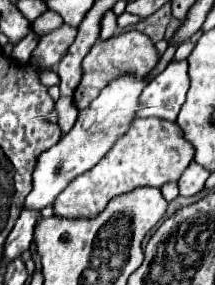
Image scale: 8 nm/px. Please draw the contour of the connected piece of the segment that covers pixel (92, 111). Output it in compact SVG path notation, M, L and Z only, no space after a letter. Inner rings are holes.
M135 77L113 79L103 89L103 93L95 101L91 101L91 105L87 109L83 109L79 113L73 129L67 135L63 135L59 139L59 143L55 143L51 149L47 149L39 157L35 171L51 171L51 179L43 173L33 175L33 189L27 195L23 209L41 211L43 207L51 205L55 201L55 197L69 185L69 181L73 181L77 175L89 171L111 149L113 141L121 133L125 133L129 123L133 121L135 111L137 111L137 99L139 99L145 85L147 83L143 81L143 77L139 77L139 79L135 79Z

